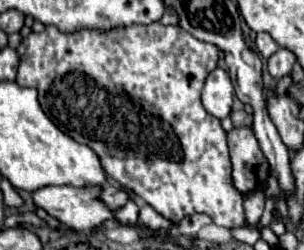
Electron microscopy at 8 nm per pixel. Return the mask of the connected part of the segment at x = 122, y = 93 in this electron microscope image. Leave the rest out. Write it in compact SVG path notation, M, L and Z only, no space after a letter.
M150 23L114 27L108 31L76 31L70 35L72 45L60 45L62 51L52 53L48 49L52 31L54 29L48 27L44 33L30 33L20 43L18 53L22 59L16 77L18 85L36 87L40 105L50 121L74 141L88 145L100 161L110 159L112 165L102 165L106 175L134 191L168 221L176 223L186 215L206 213L216 225L226 229L246 227L244 197L236 193L232 185L226 131L200 101L204 79L218 65L218 49L184 33L178 25Z

